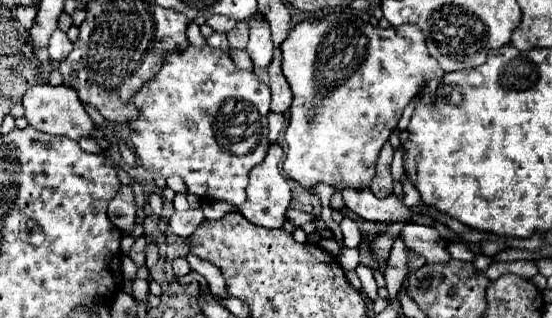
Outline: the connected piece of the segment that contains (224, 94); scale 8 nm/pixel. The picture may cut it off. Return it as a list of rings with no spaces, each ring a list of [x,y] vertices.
[[[193,45],[183,53],[173,53],[165,59],[159,75],[147,81],[131,99],[139,107],[139,117],[129,121],[131,141],[143,167],[151,175],[177,175],[185,181],[187,193],[201,199],[219,199],[235,207],[245,203],[245,187],[249,171],[261,163],[269,149],[267,139],[267,113],[271,103],[271,91],[259,81],[255,71],[241,71],[233,65],[231,57],[223,49],[209,45],[197,49]]]

